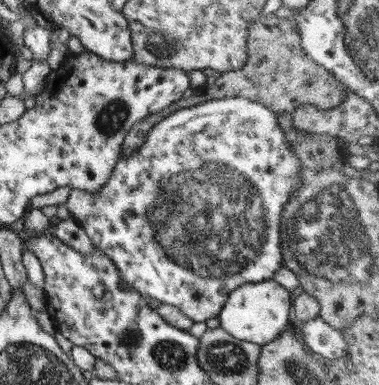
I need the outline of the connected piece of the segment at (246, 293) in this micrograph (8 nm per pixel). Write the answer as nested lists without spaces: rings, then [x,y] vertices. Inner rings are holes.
[[[270,280],[247,283],[232,290],[217,317],[219,328],[242,342],[262,346],[274,340],[287,328],[291,313],[291,298],[282,286]]]

